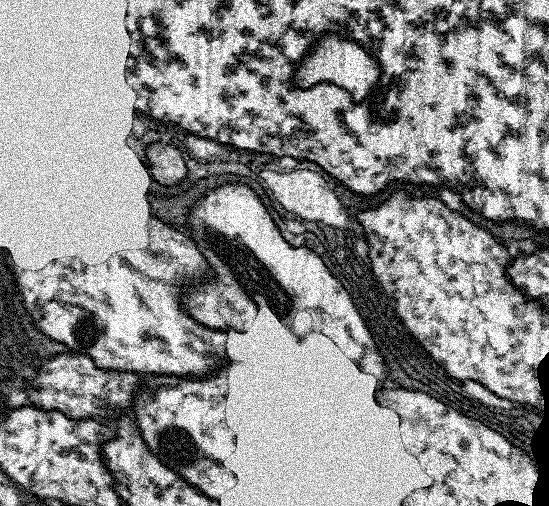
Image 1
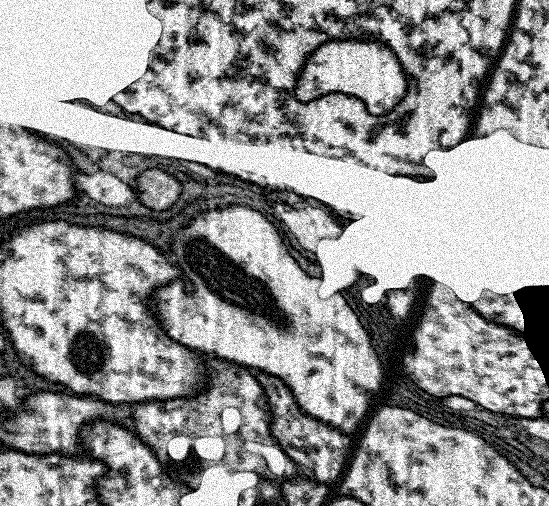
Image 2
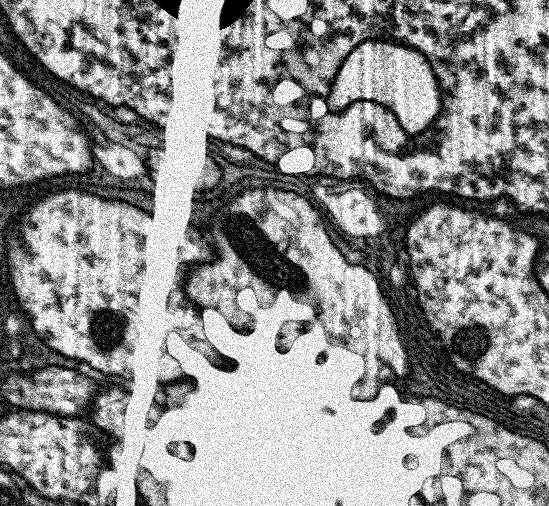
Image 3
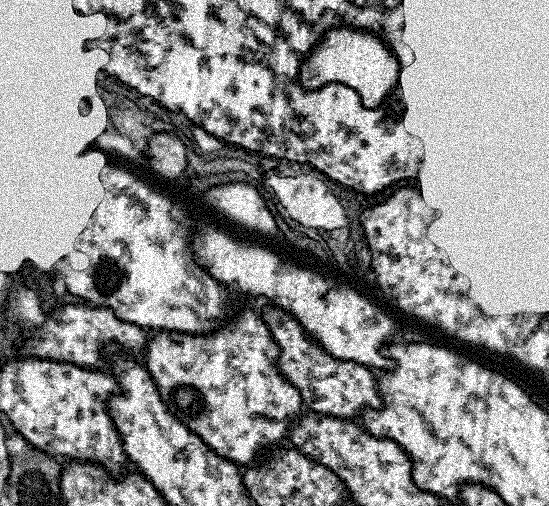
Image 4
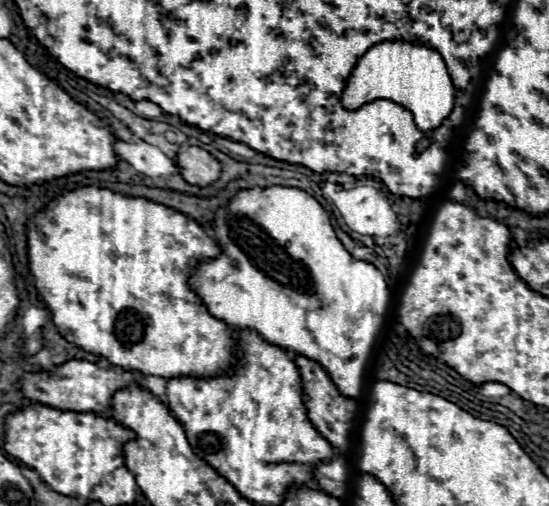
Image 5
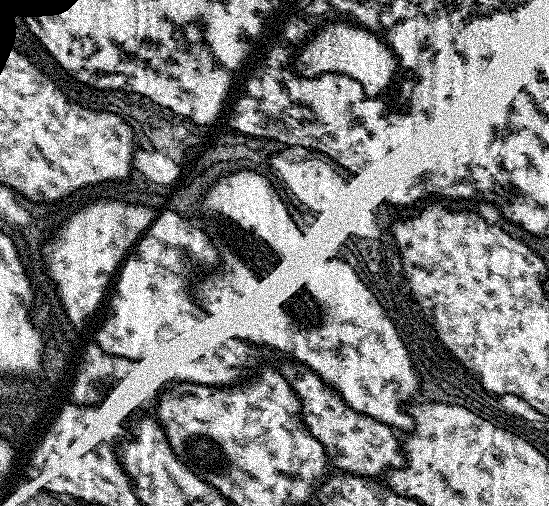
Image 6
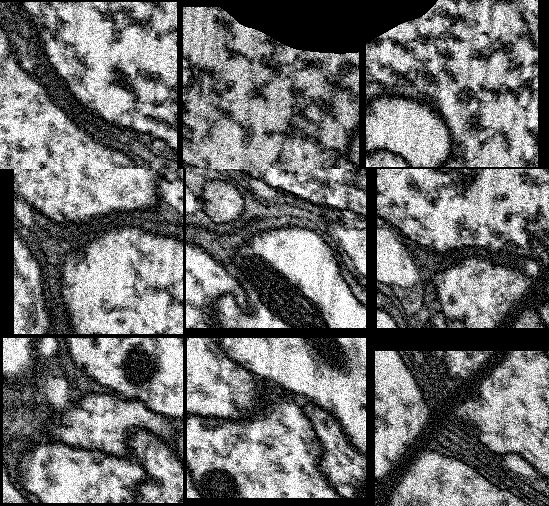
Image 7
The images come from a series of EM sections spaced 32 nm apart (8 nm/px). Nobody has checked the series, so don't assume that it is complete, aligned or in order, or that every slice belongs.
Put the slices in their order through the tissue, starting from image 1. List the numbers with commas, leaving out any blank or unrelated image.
1, 6, 4, 7, 2, 5, 3

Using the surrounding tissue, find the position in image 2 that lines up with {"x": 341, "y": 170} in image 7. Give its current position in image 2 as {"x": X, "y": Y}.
{"x": 285, "y": 124}

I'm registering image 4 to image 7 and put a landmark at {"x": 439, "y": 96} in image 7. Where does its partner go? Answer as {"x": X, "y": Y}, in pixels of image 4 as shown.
{"x": 388, "y": 22}

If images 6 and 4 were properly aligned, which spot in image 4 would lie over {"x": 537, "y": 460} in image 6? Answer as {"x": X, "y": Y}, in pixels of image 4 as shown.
{"x": 523, "y": 402}

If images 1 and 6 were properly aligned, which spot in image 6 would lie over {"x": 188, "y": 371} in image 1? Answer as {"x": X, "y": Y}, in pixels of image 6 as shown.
{"x": 222, "y": 383}

